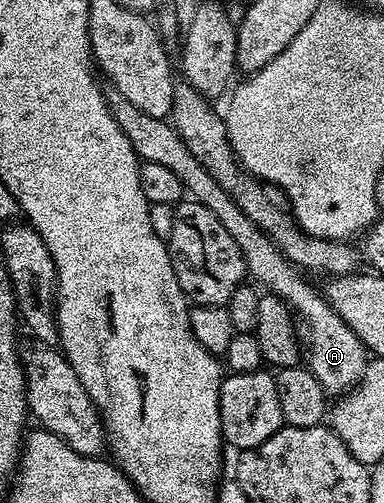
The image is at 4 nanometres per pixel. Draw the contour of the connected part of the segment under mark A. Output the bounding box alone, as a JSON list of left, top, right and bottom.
[105,88,367,395]

